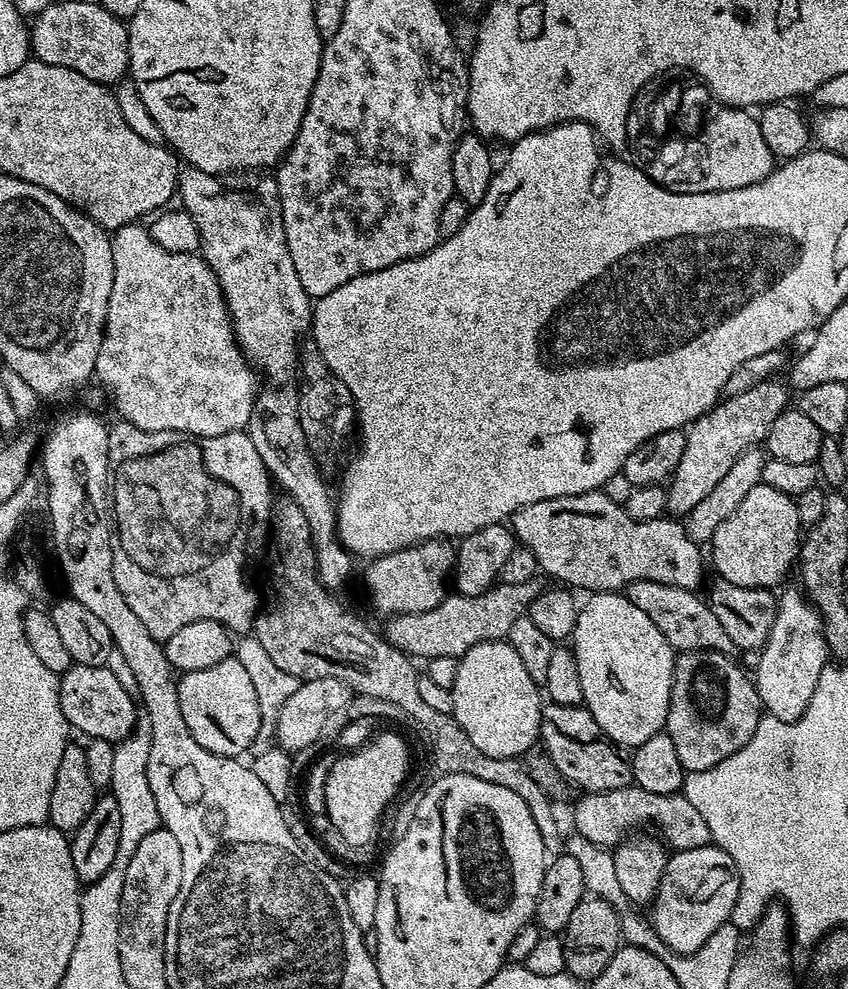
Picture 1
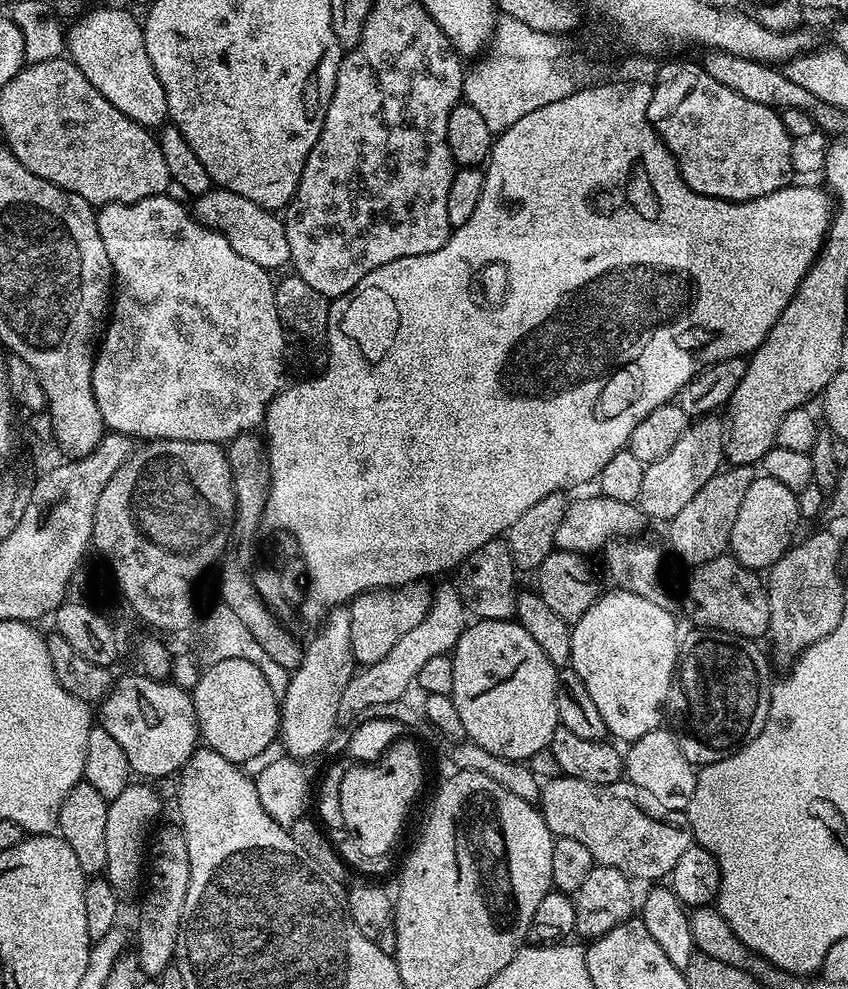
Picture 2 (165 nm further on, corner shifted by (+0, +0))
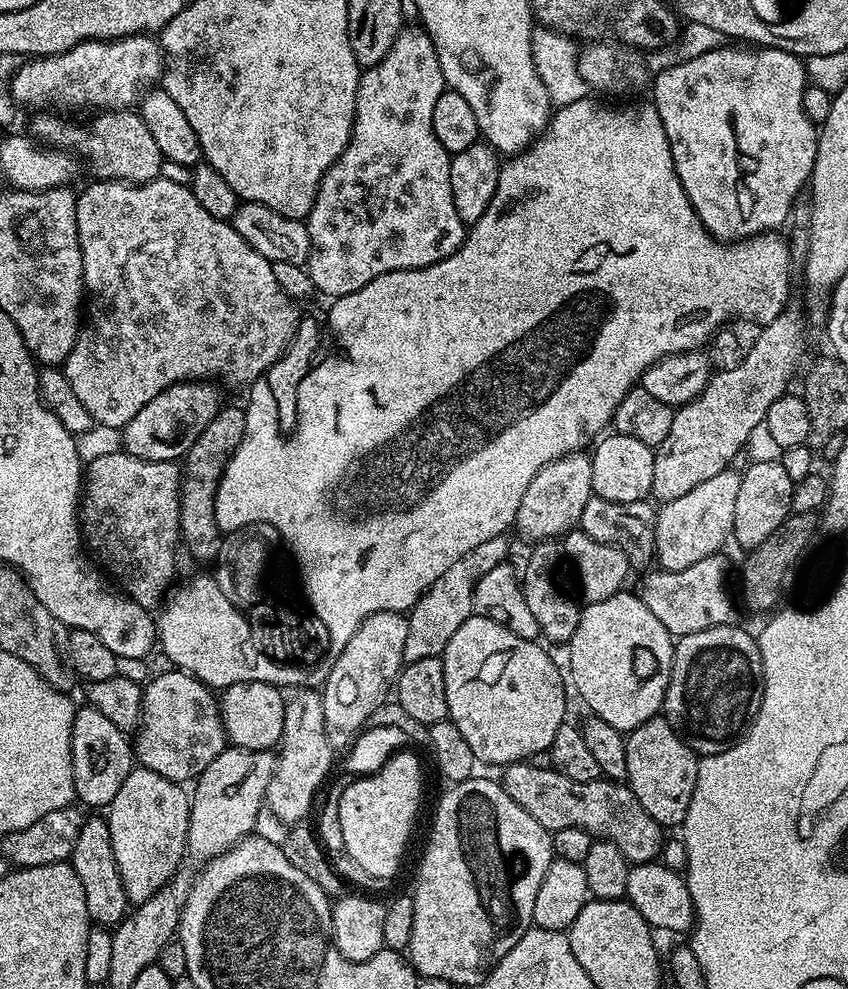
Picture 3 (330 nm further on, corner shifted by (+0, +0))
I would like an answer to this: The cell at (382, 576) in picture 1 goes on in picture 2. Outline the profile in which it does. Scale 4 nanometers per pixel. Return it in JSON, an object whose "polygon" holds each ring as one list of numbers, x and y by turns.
{"polygon":[[410,584,397,588,376,588,353,596,347,605,350,610,350,646,352,659,357,665,367,666,385,658,404,634,427,618,430,600]]}

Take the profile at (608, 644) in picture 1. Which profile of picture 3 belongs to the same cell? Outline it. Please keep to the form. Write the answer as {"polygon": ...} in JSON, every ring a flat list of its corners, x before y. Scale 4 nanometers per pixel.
{"polygon":[[628,590,615,592,602,602,588,604,581,611,578,630,574,630,572,643,567,645,568,668,572,671,570,684,576,687,578,695,591,715,602,718,602,722,610,722,622,734,627,734,642,726,663,709,664,695,670,682,672,669,672,650,674,637,650,614,649,608,640,601,639,595,628,593]]}

